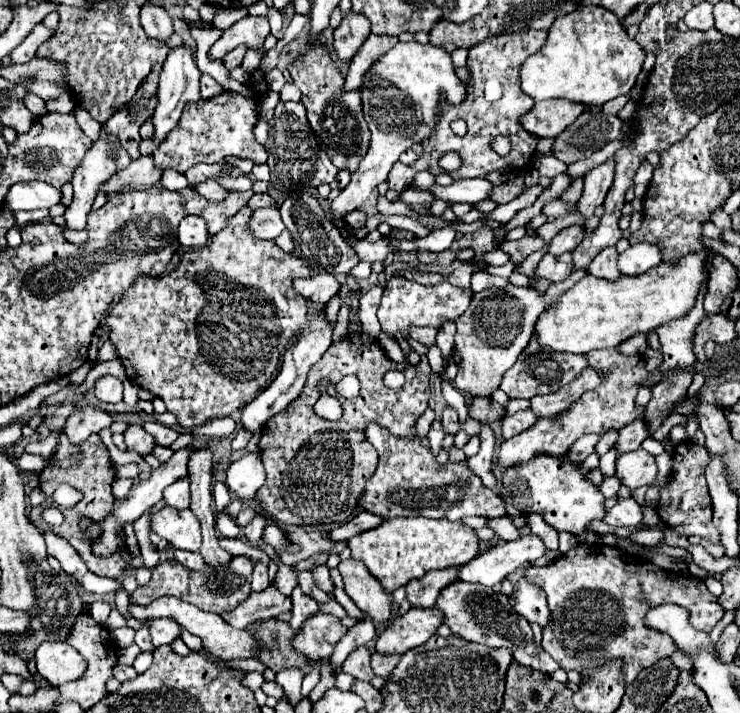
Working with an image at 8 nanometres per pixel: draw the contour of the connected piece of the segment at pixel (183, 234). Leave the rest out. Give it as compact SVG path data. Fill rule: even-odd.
M186 216L178 228L178 240L182 246L188 246L188 248L206 246L206 242L208 242L206 222L198 216Z

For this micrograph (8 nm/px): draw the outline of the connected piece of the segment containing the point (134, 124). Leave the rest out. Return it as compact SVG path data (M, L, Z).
M152 98L152 102L146 102L146 106L148 106L146 112L140 106L136 106L132 112L128 112L128 110L116 112L110 120L106 120L102 124L102 128L106 132L114 134L120 140L122 148L130 154L132 160L140 158L140 154L138 154L138 142L140 142L138 130L146 120L150 120L150 114L154 110L154 98Z

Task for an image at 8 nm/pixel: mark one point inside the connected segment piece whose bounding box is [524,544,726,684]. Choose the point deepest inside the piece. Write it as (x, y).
(598, 595)

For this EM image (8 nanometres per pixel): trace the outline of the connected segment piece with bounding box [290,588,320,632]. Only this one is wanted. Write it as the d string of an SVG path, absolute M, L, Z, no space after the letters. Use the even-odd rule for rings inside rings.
M296 588L296 590L292 592L292 602L294 602L294 606L292 606L290 626L292 626L294 632L298 632L298 628L302 628L308 618L312 618L314 614L318 614L320 608L318 608L318 604L316 604L310 596L306 596L300 588Z

